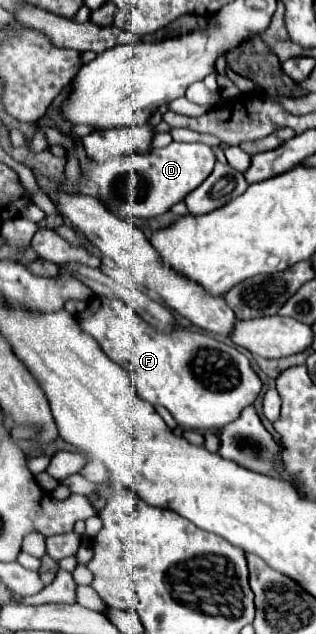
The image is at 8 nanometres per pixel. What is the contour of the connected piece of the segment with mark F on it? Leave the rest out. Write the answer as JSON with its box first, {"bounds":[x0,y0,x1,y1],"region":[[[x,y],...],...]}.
{"bounds":[76,296,262,428],"region":[[[92,296],[86,310],[76,318],[80,328],[94,336],[102,352],[132,376],[138,396],[150,404],[168,408],[174,420],[184,428],[222,428],[238,420],[242,410],[248,408],[260,392],[262,384],[250,368],[250,360],[234,346],[180,326],[174,334],[162,334],[146,324],[120,298]]]}

